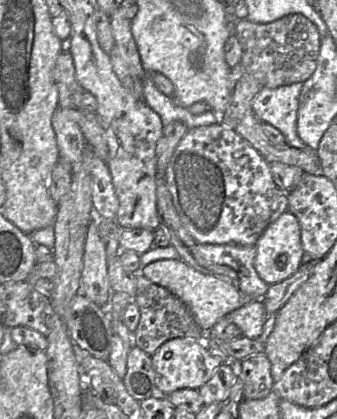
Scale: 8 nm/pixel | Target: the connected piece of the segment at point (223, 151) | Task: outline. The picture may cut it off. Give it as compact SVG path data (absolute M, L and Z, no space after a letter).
M222 123L188 129L163 174L181 223L196 244L255 246L264 230L288 210L287 195L274 182L270 164L235 130Z

